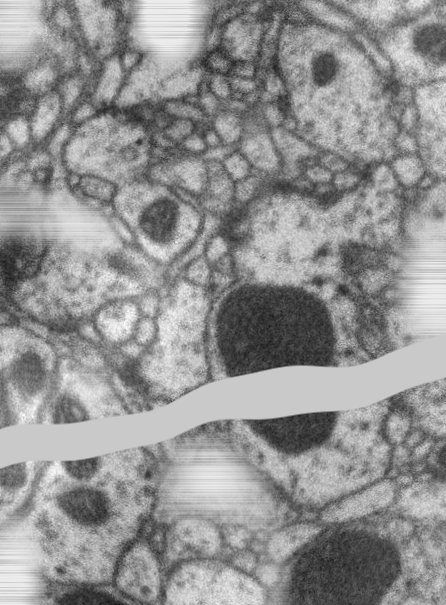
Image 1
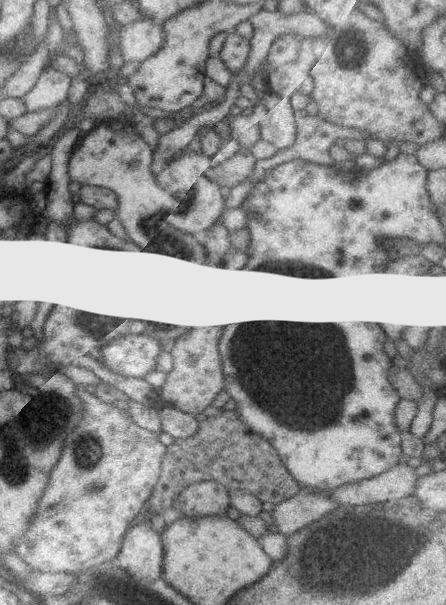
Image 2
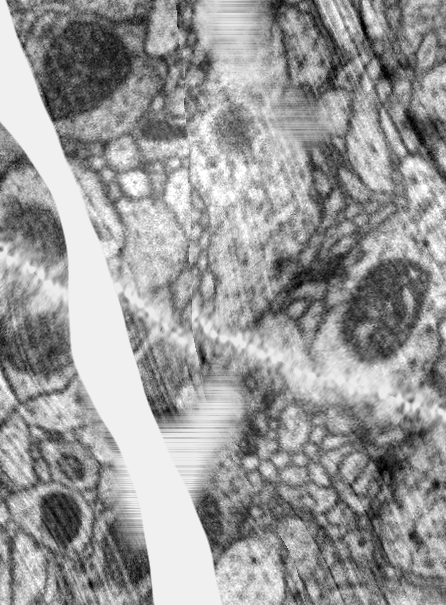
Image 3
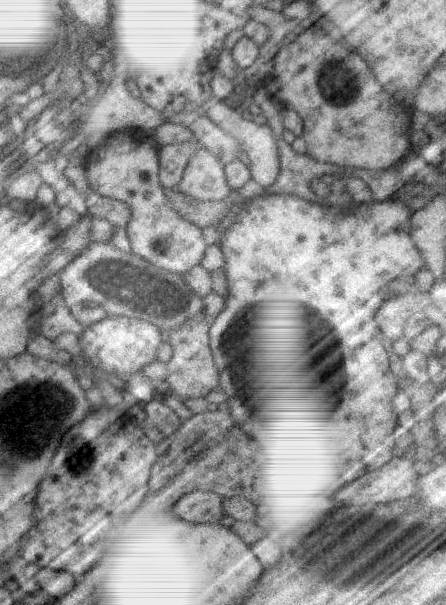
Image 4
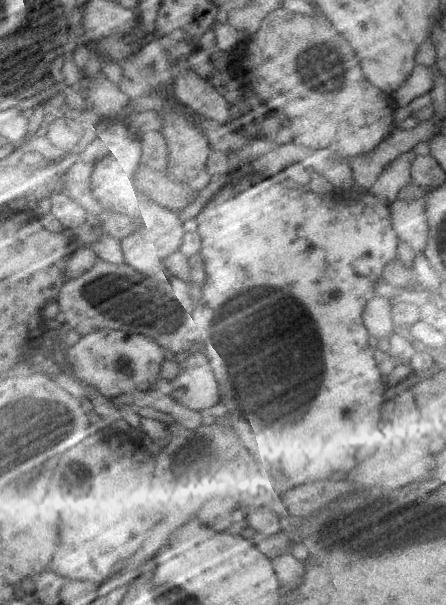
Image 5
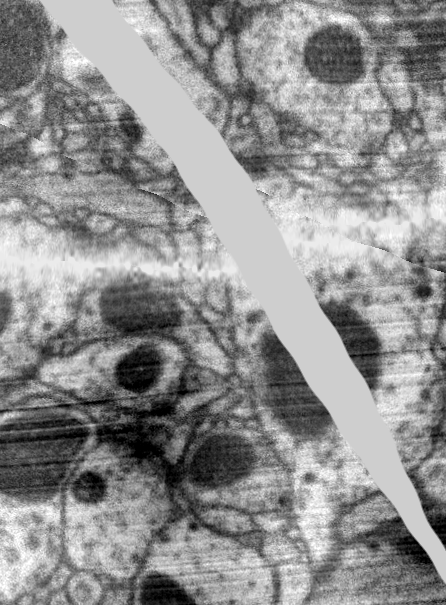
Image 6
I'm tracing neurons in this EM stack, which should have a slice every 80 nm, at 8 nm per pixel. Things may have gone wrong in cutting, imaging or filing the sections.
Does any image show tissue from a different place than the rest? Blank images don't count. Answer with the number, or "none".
3

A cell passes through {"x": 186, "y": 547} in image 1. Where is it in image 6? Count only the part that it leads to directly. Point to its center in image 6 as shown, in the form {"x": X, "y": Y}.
{"x": 227, "y": 520}

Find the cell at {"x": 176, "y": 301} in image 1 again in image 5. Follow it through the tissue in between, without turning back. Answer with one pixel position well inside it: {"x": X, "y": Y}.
{"x": 196, "y": 388}

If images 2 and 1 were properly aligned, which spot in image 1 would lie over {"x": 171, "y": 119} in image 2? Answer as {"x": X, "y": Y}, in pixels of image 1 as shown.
{"x": 174, "y": 108}

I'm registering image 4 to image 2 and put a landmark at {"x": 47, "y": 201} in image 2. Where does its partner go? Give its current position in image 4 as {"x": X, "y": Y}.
{"x": 55, "y": 215}

